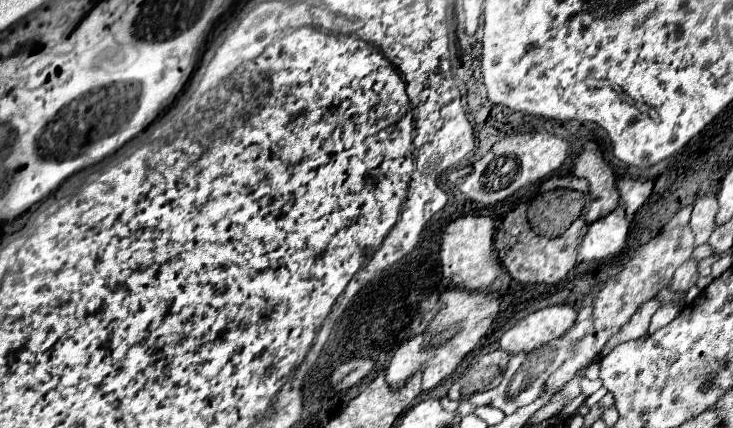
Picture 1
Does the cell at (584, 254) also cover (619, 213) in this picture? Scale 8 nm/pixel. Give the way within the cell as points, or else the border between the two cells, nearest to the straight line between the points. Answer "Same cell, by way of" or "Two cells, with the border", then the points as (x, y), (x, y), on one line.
Same cell, by way of (605, 236)

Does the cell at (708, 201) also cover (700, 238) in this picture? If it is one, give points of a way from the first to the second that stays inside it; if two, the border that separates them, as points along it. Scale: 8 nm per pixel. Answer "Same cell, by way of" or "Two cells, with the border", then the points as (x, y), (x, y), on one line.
Same cell, by way of (706, 220)

